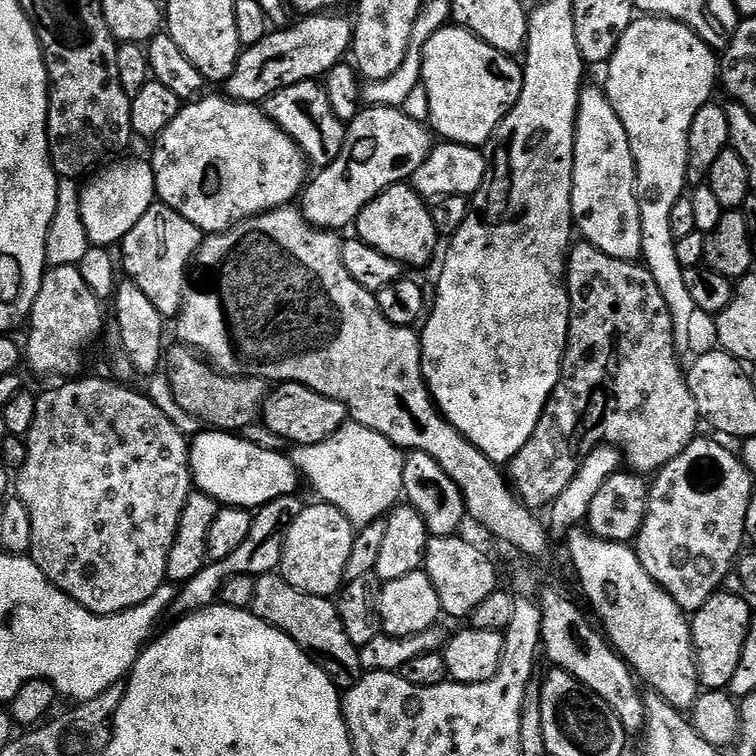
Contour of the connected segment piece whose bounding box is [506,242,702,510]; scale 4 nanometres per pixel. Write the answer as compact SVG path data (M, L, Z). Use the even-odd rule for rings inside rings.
M587 242L578 244L568 252L566 265L566 283L570 298L570 326L568 327L568 348L564 352L564 367L560 384L552 391L552 396L549 398L547 406L544 407L544 413L530 438L530 442L526 442L526 446L522 446L522 450L518 450L518 454L514 454L514 458L508 461L506 465L506 480L511 490L519 496L527 508L533 510L547 509L552 501L558 498L558 494L562 494L566 490L566 486L570 485L584 459L596 447L600 445L611 446L618 450L623 463L637 474L655 474L660 469L665 468L691 440L697 439L696 427L701 427L702 424L698 414L698 406L694 402L694 394L690 394L688 389L687 375L682 371L682 368L680 372L680 364L676 361L678 347L674 342L674 334L672 333L670 310L666 306L666 298L662 298L662 294L658 290L658 282L654 282L654 278L648 273L643 263L619 260Z

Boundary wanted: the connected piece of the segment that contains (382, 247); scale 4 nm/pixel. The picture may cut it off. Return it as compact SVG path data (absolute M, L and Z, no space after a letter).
M408 182L390 186L380 196L374 197L358 214L354 232L363 244L394 258L401 266L413 264L416 268L431 262L438 241L431 207Z

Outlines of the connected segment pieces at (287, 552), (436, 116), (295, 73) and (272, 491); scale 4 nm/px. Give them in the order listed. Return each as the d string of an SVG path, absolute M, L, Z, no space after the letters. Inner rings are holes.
M325 502L301 507L299 514L291 519L284 532L284 547L279 571L285 580L312 596L335 597L346 577L344 571L350 562L350 550L354 529L342 510Z
M440 28L424 44L420 57L422 92L428 95L430 128L454 144L480 148L495 137L496 129L518 102L524 69L513 57L479 40L469 28Z
M308 14L301 19L304 21L297 28L284 28L281 32L269 31L268 35L262 38L262 42L247 45L234 66L234 74L230 74L226 82L227 95L241 104L259 105L286 86L294 86L307 80L319 81L349 55L352 46L353 21L340 15L344 14Z
M200 431L191 437L188 450L192 483L199 491L210 494L221 505L259 510L280 496L292 496L295 488L302 484L300 472L290 456L283 451L260 450L244 441L240 435L230 432Z

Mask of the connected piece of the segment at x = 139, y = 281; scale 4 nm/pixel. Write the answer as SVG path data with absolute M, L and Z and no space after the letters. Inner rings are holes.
M159 202L151 204L138 218L138 226L126 234L118 251L124 255L122 272L129 276L131 283L158 306L158 310L166 318L179 317L184 306L186 291L186 273L195 261L196 252L206 239L205 233L200 231L194 222L182 218L178 210Z

